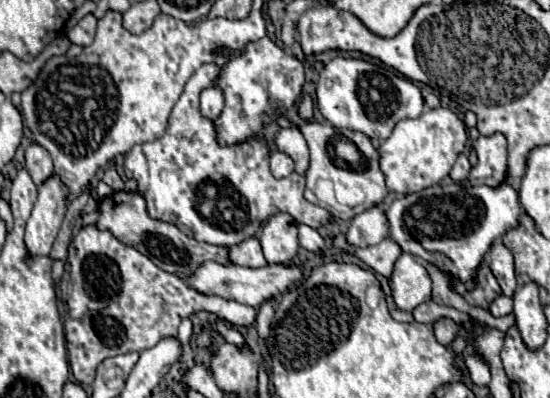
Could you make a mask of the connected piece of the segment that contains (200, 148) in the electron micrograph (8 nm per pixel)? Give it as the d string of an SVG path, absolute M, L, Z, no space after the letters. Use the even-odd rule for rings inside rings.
M214 63L202 65L186 83L182 97L174 105L164 135L152 143L134 145L124 157L126 177L138 181L138 193L144 195L150 217L168 221L184 235L218 247L230 247L254 237L256 223L260 229L262 223L276 213L290 213L296 223L304 223L314 229L330 223L332 215L326 209L304 199L304 175L292 173L282 179L272 177L266 161L268 147L262 137L246 141L246 145L232 147L220 147L216 143L214 123L200 115L198 103L200 91L210 87L214 73L218 73ZM208 183L218 187L216 199L206 199L204 189ZM222 193L230 193L232 207L220 211L216 201Z

